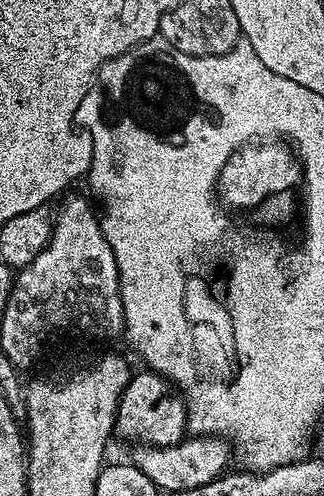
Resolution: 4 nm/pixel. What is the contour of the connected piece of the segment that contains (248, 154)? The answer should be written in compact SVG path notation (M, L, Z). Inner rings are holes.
M262 140L257 144L244 145L235 154L228 156L224 168L220 168L216 194L223 207L239 206L242 210L249 206L250 209L257 208L266 198L293 191L293 186L297 182L299 185L303 178L304 167L285 141Z

